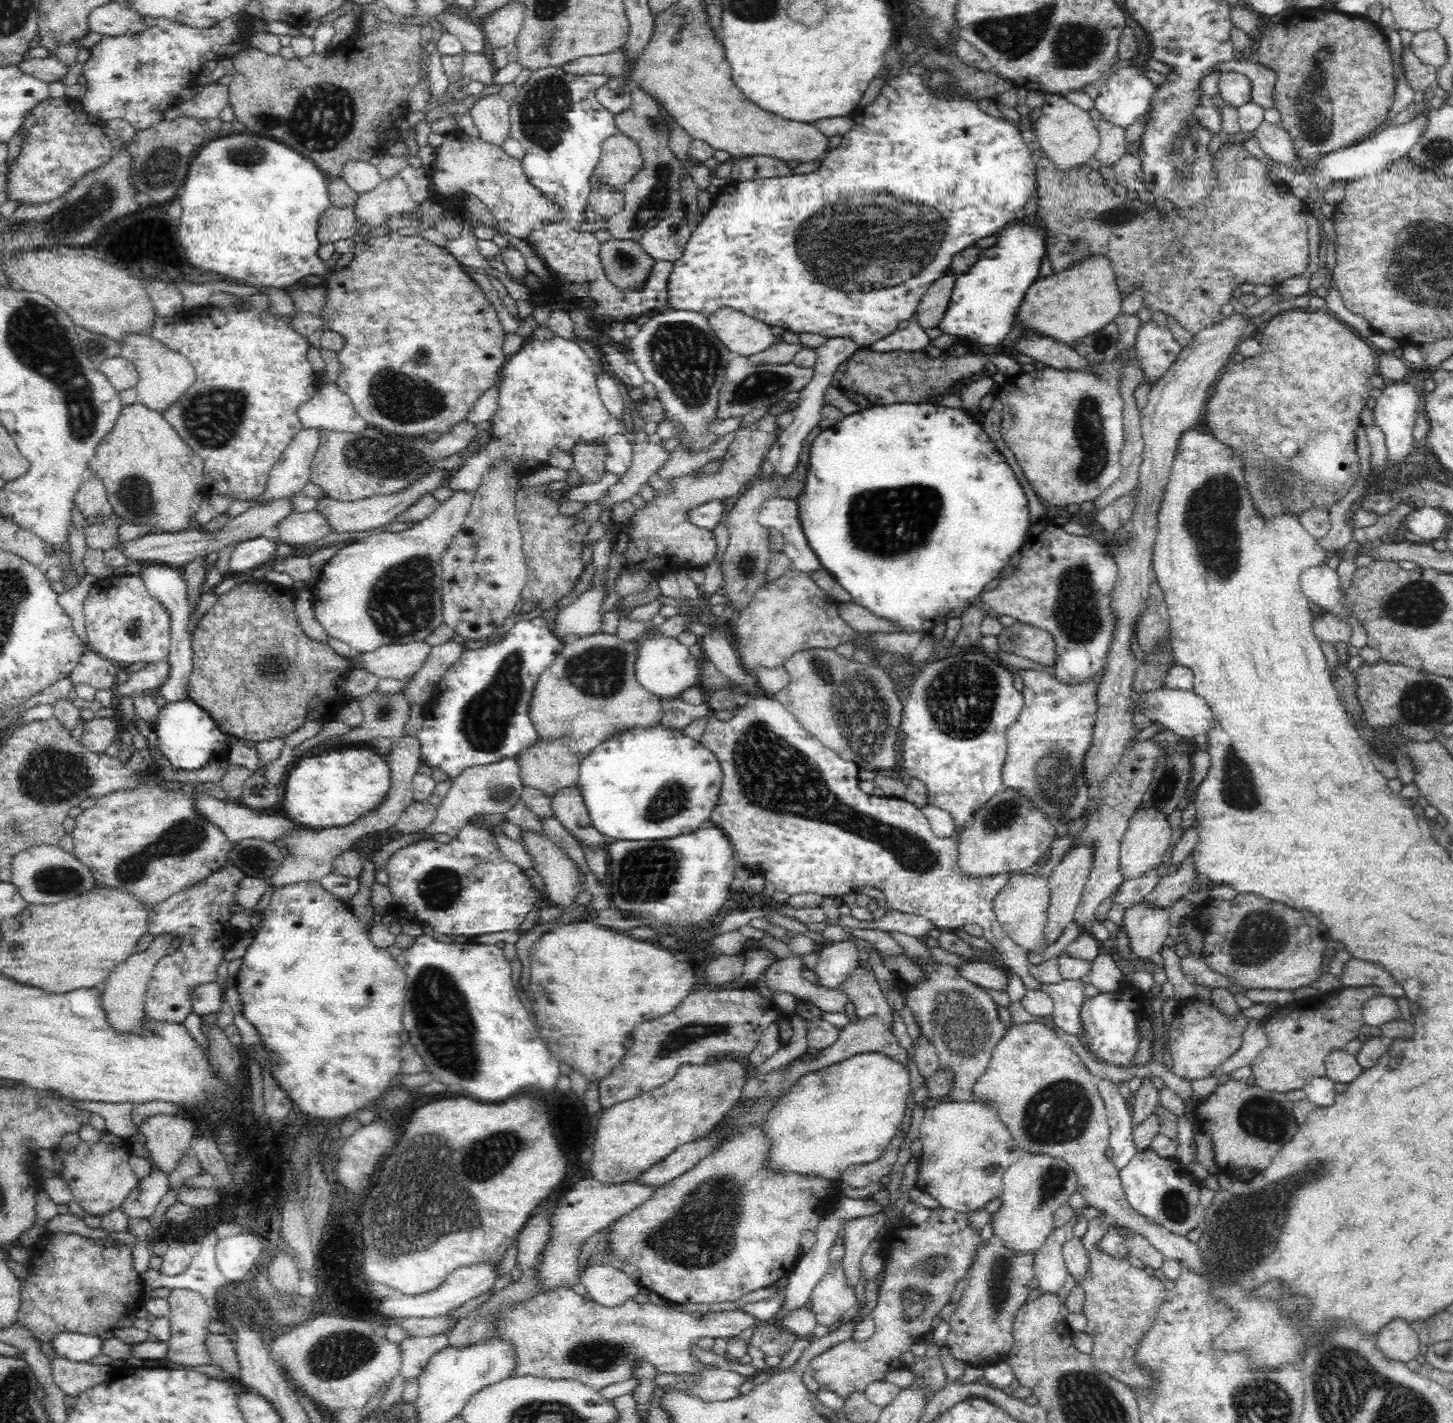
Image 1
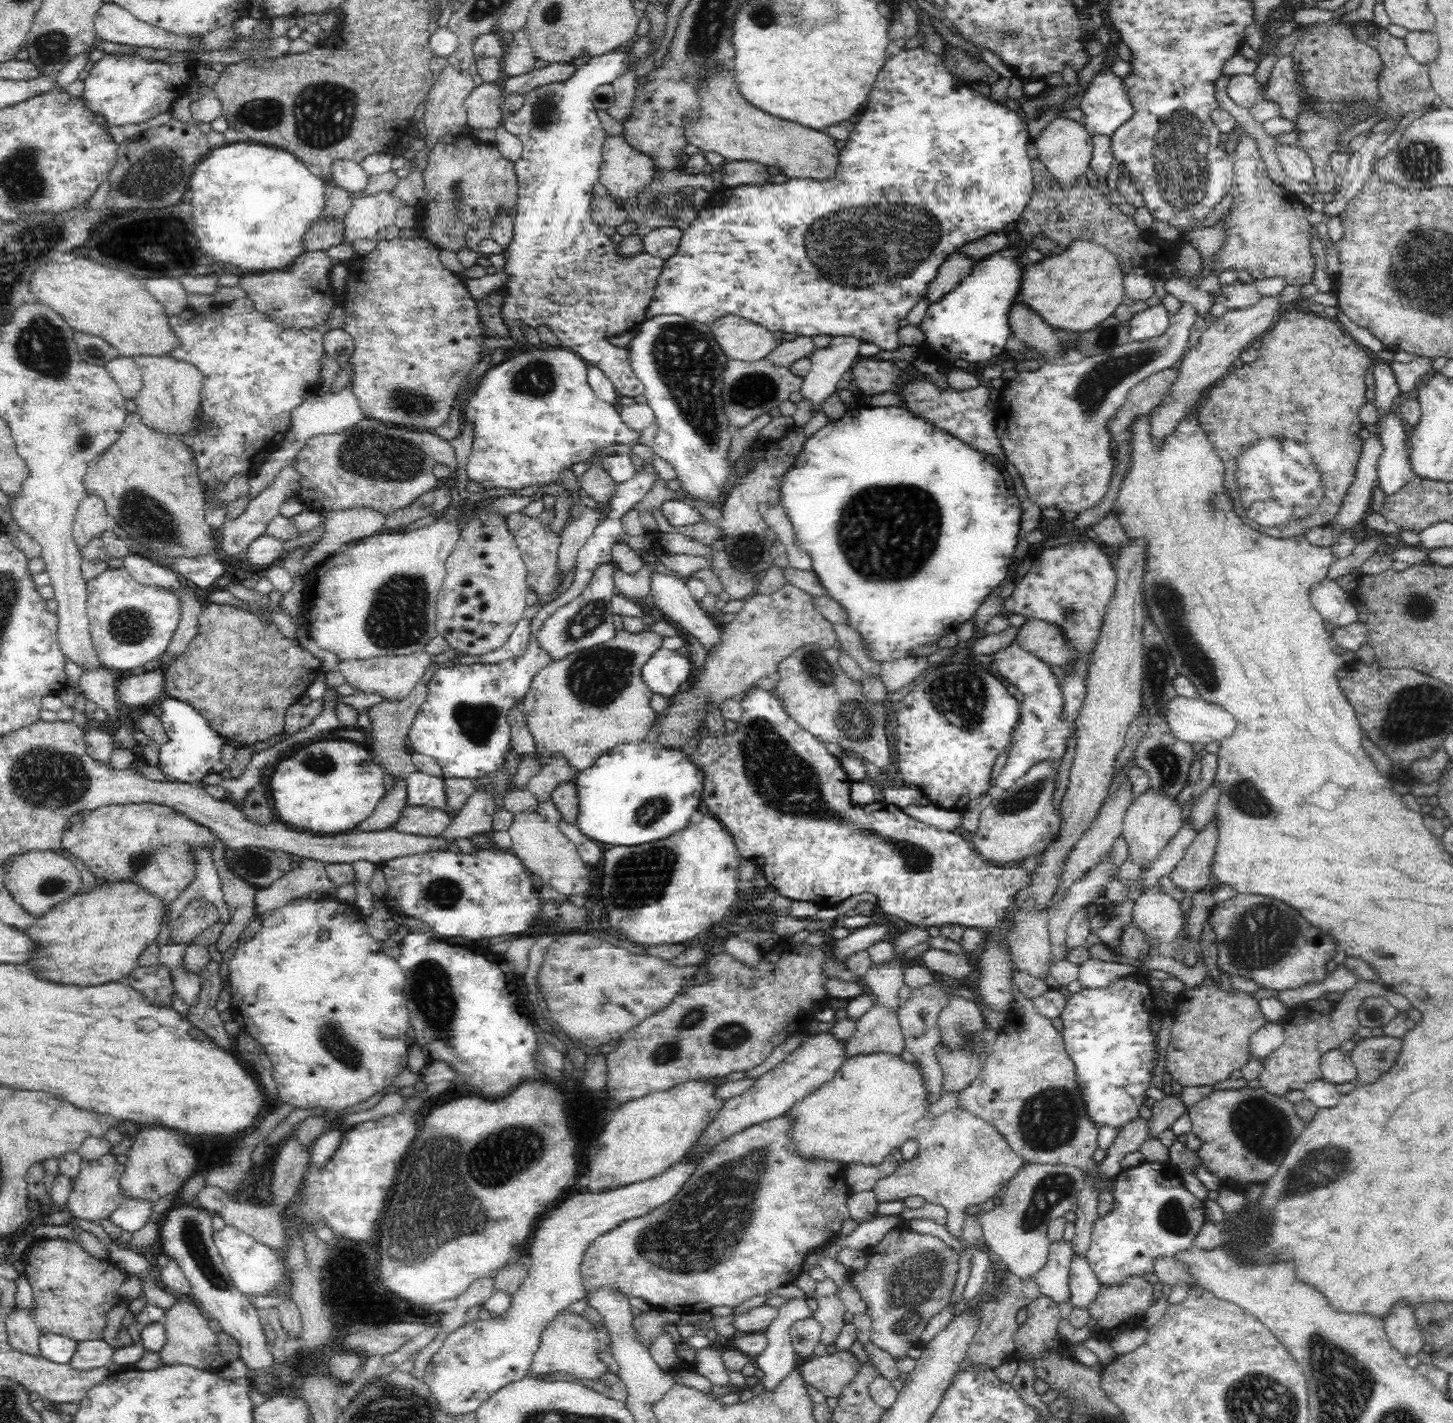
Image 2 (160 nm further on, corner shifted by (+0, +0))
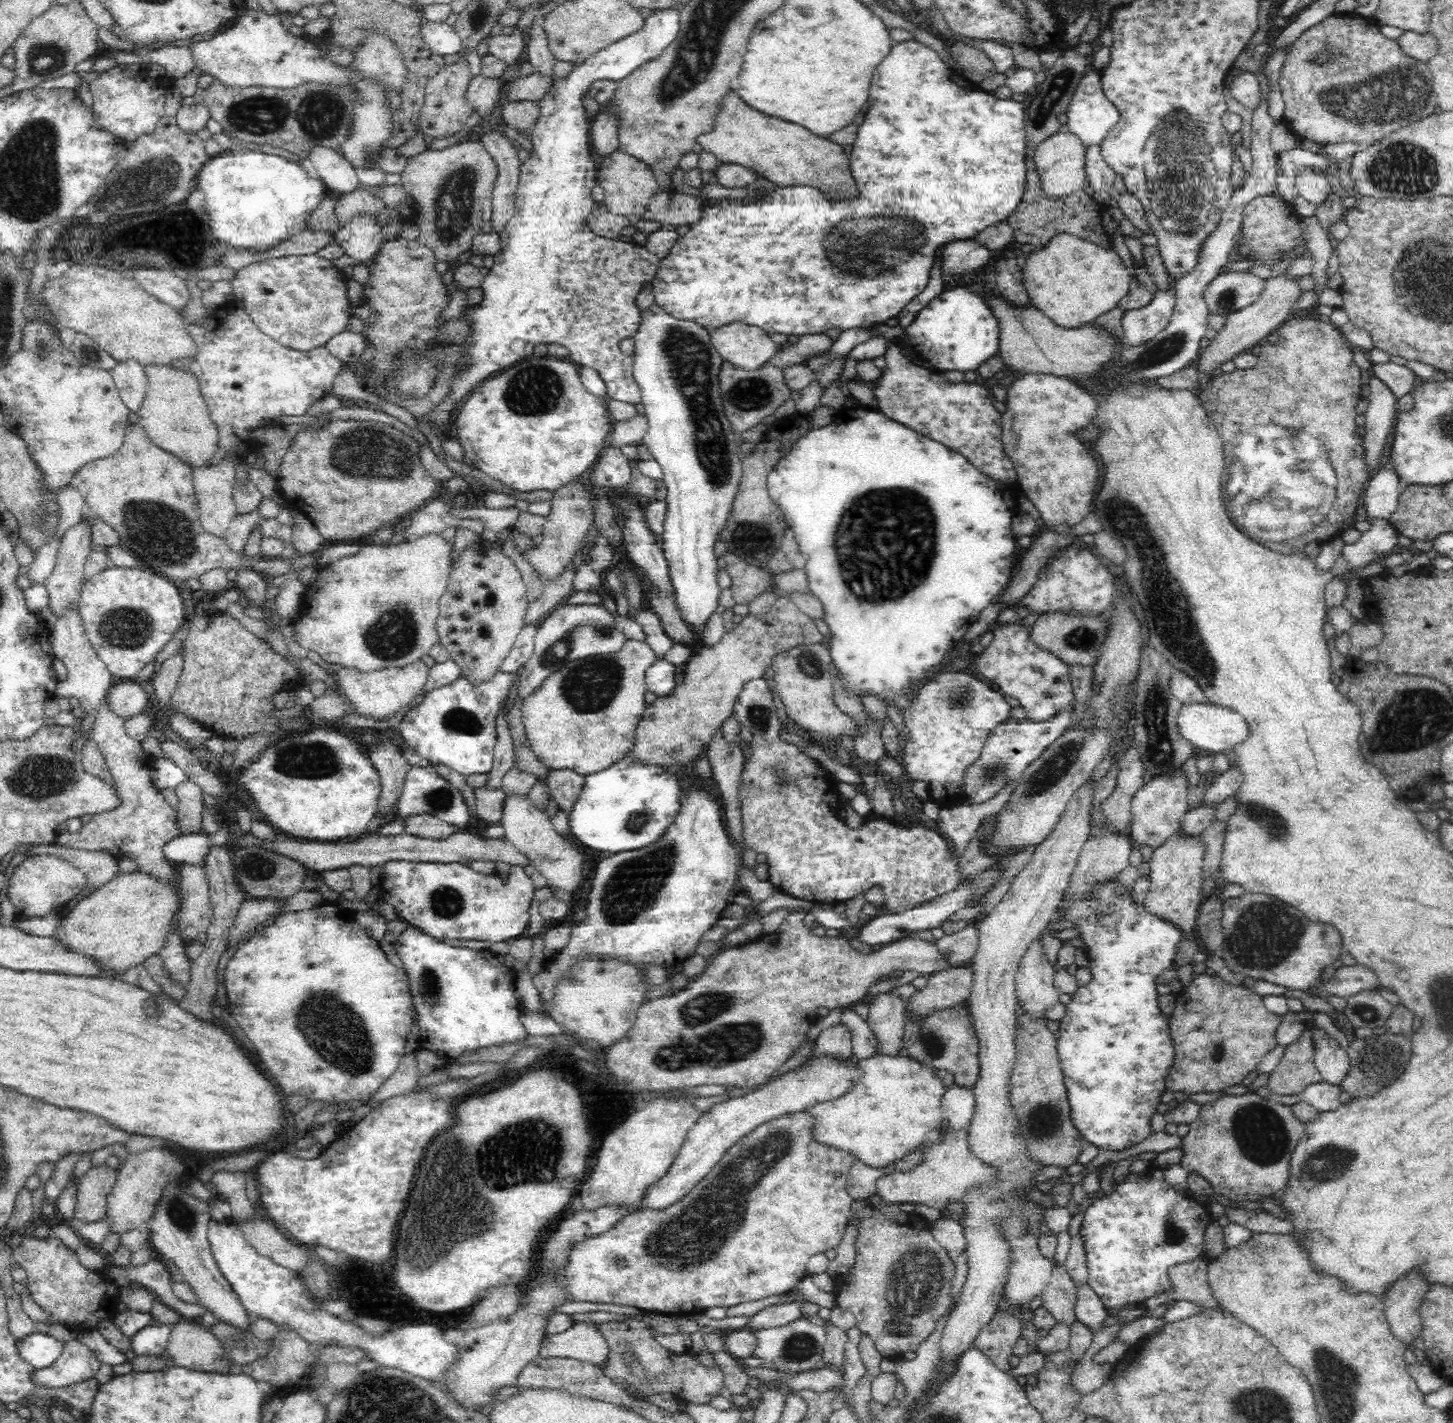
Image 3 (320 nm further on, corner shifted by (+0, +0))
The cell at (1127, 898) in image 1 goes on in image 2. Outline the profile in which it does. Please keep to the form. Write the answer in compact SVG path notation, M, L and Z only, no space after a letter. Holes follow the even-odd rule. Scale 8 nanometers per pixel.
M1189 816L1183 819L1183 825L1175 836L1170 840L1170 843L1158 854L1155 858L1152 867L1141 873L1144 888L1156 885L1158 879L1166 874L1171 874L1175 866L1186 855L1188 848L1192 845L1198 832L1191 825Z

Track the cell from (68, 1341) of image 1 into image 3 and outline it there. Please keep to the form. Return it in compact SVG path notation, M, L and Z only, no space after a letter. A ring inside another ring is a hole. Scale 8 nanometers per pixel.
M36 1331L15 1341L23 1361L31 1363L35 1370L48 1368L63 1351L62 1343Z

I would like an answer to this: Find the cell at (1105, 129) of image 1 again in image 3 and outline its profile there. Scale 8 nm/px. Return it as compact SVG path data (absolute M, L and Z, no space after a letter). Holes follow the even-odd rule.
M1092 145L1085 149L1084 171L1086 171L1086 182L1094 192L1113 189L1115 174L1102 159L1099 145Z

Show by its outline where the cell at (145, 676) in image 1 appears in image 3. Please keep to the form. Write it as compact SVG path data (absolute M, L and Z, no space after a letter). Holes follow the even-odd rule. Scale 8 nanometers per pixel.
M134 679L109 689L105 698L107 707L120 720L125 722L146 712L148 696L138 684L134 684Z

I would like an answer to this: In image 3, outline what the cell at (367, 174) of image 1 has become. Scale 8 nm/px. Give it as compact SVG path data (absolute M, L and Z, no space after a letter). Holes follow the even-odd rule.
M316 145L310 150L307 158L327 188L344 194L360 188L356 169L342 157L340 152Z

